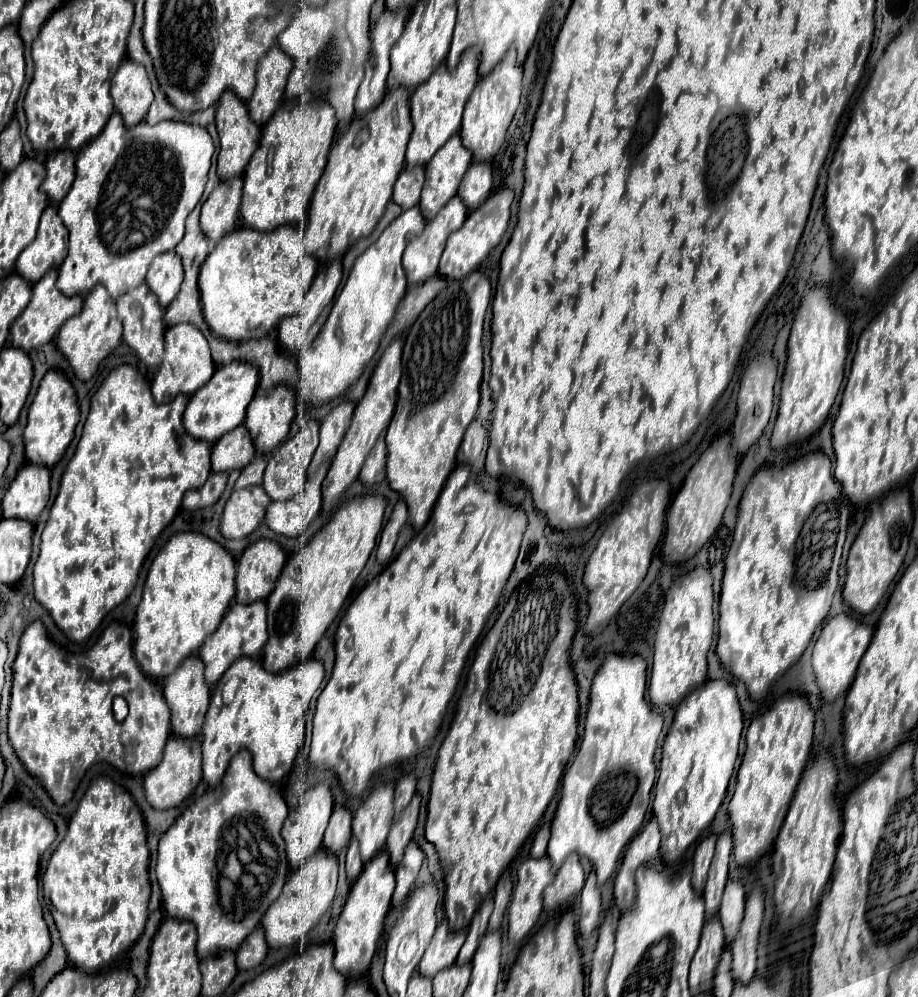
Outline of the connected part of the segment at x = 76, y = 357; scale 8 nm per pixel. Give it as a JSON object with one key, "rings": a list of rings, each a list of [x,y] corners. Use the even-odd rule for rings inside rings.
{"rings":[[[95,284],[89,292],[89,296],[85,298],[83,312],[79,316],[73,316],[71,320],[67,320],[55,338],[57,350],[65,356],[65,360],[69,362],[69,366],[73,368],[73,372],[79,380],[89,380],[97,372],[101,360],[105,360],[121,344],[123,328],[121,328],[121,322],[117,320],[116,304],[111,303],[116,303],[111,292],[104,285]],[[95,314],[97,314],[97,318],[95,318]],[[99,314],[101,314],[101,318],[99,318]],[[103,314],[105,314],[105,318],[103,318]]]}

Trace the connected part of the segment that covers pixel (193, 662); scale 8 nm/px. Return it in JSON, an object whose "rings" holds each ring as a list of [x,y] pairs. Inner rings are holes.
{"rings":[[[189,656],[175,674],[167,676],[165,680],[165,700],[171,708],[171,732],[177,736],[185,736],[185,738],[193,738],[201,734],[201,726],[205,720],[205,712],[209,706],[209,688],[205,686],[205,678],[203,678],[203,662],[199,660],[199,656]]]}

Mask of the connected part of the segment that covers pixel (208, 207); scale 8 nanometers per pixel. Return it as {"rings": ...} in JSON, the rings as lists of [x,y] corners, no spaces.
{"rings":[[[231,178],[221,182],[203,202],[201,230],[211,240],[211,244],[217,244],[217,240],[235,230],[241,192],[243,192],[243,180]]]}

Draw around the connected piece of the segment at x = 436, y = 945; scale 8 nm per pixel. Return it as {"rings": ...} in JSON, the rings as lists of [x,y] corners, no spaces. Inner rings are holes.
{"rings":[[[441,922],[435,930],[431,944],[423,954],[423,960],[419,962],[419,972],[423,972],[423,976],[427,978],[433,978],[443,968],[453,966],[465,942],[465,936],[467,932],[451,932],[447,922]]]}

